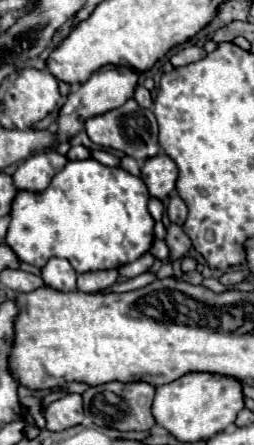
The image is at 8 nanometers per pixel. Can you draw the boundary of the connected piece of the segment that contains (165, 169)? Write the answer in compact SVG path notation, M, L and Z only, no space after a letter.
M167 154L147 158L141 168L141 178L143 178L149 194L159 200L167 198L175 190L177 174L179 174L177 164Z

